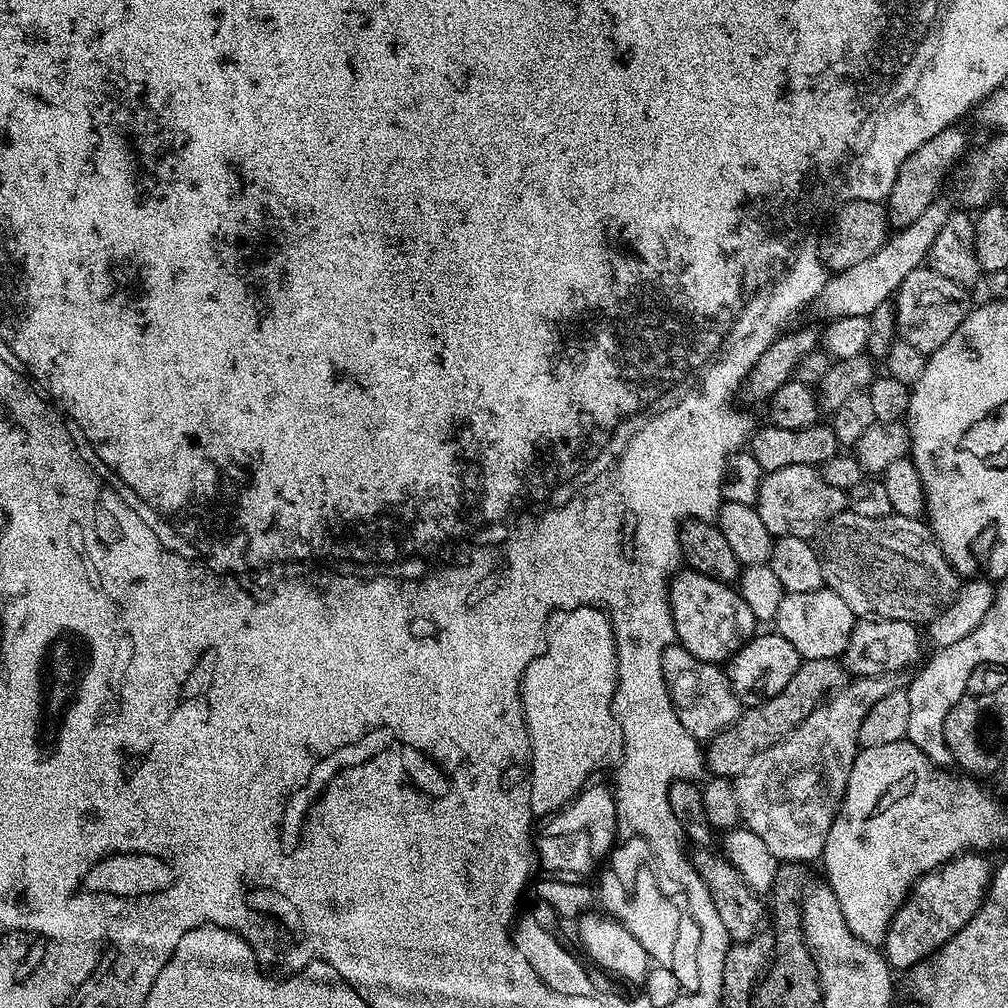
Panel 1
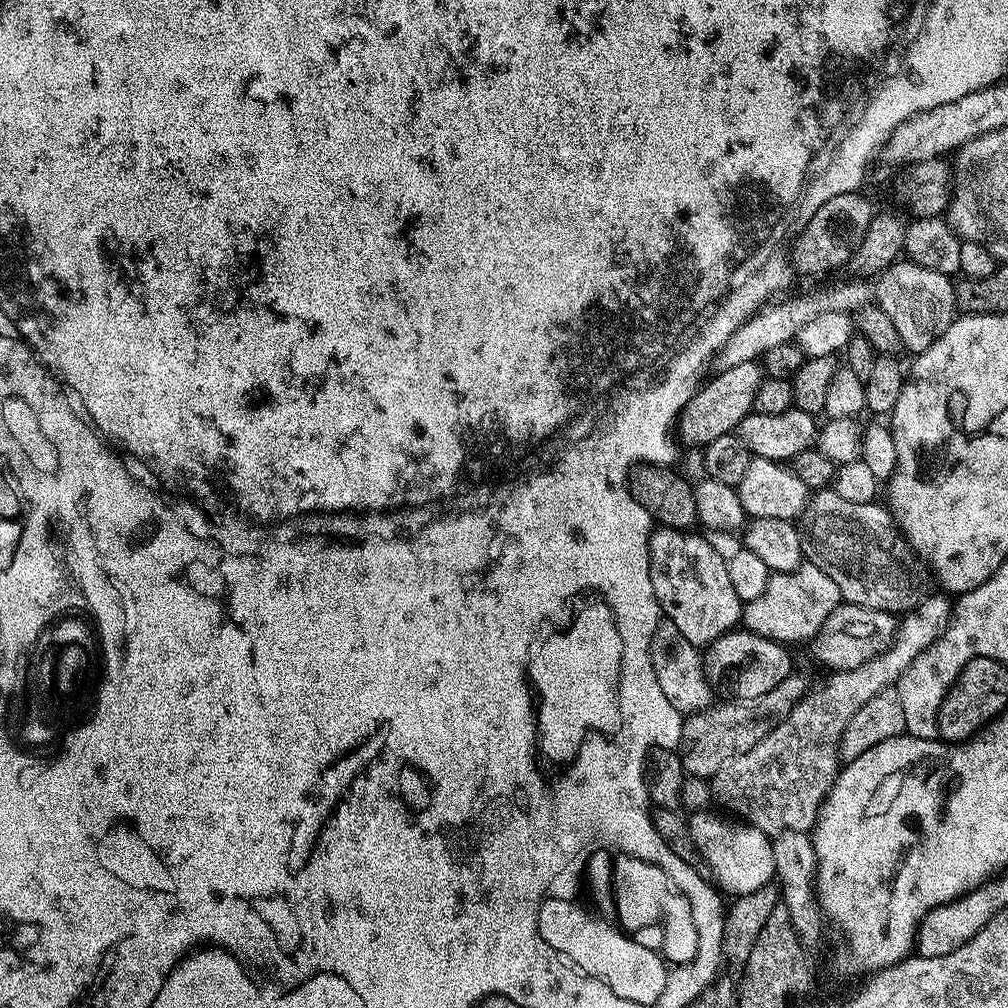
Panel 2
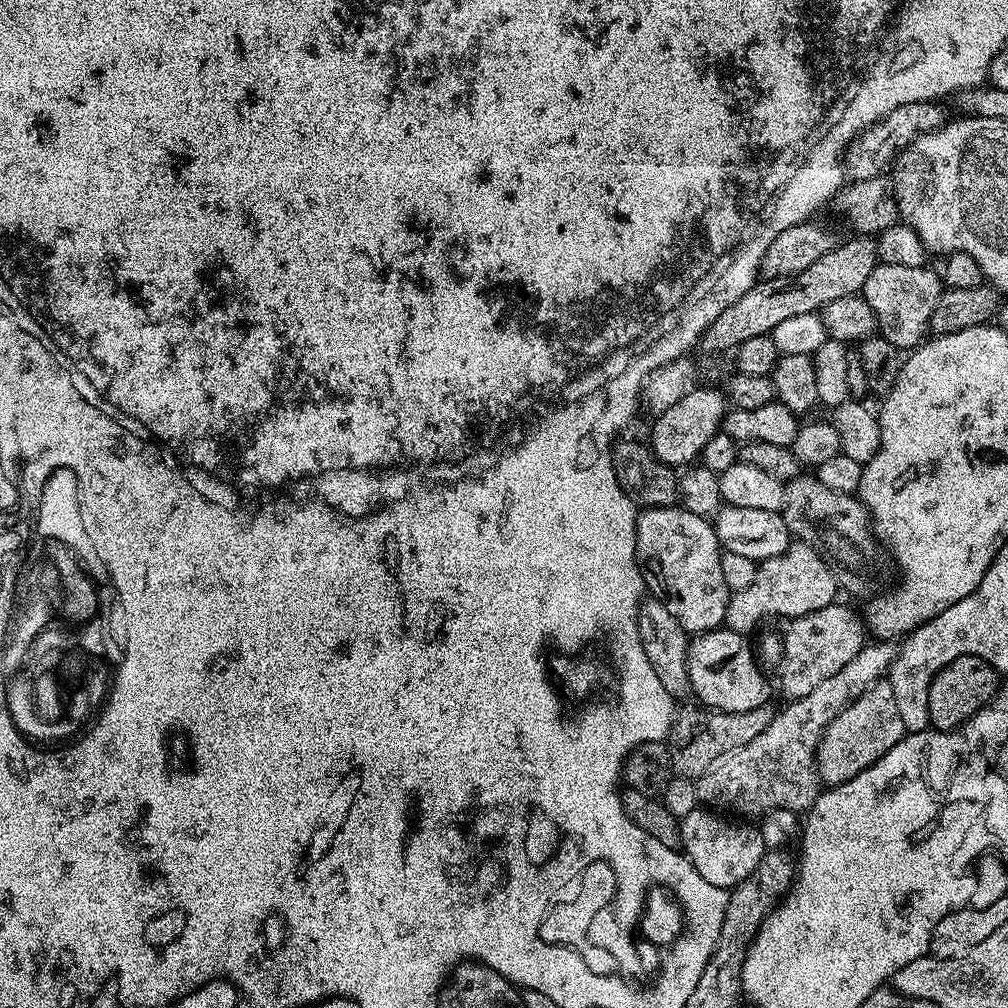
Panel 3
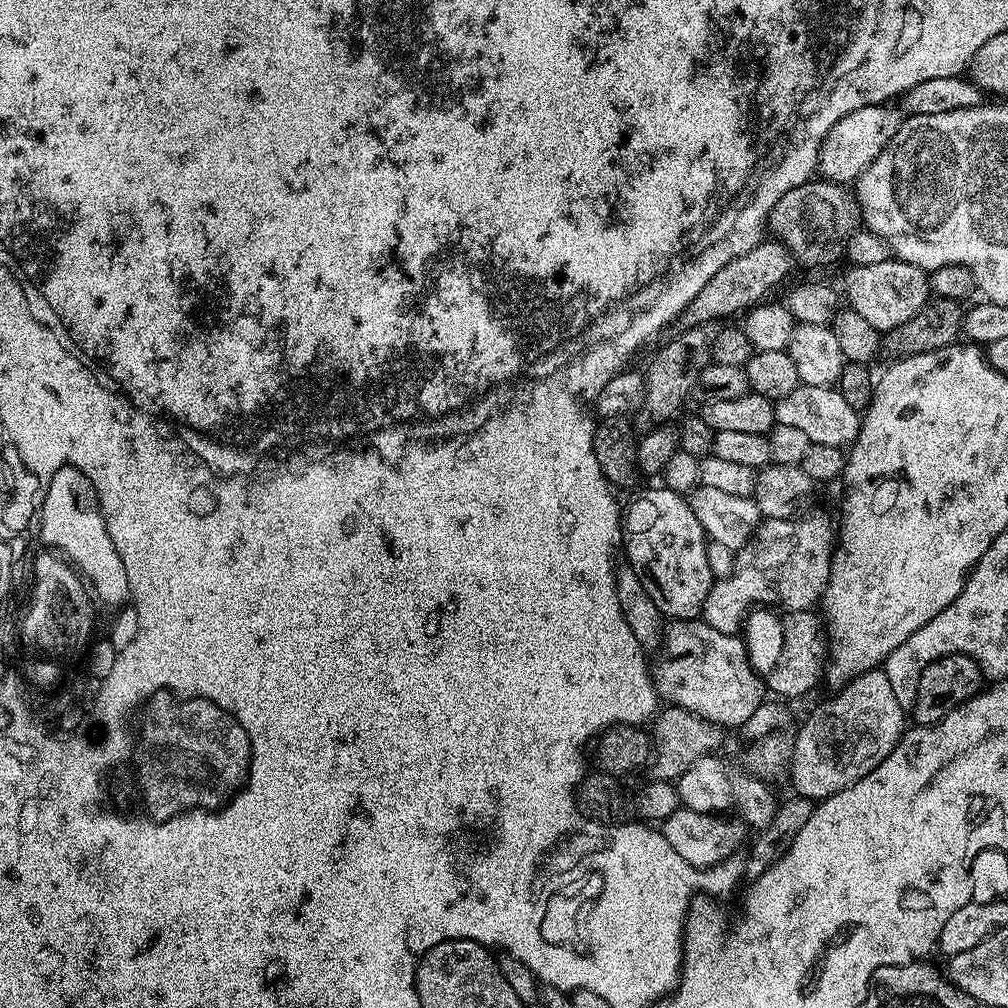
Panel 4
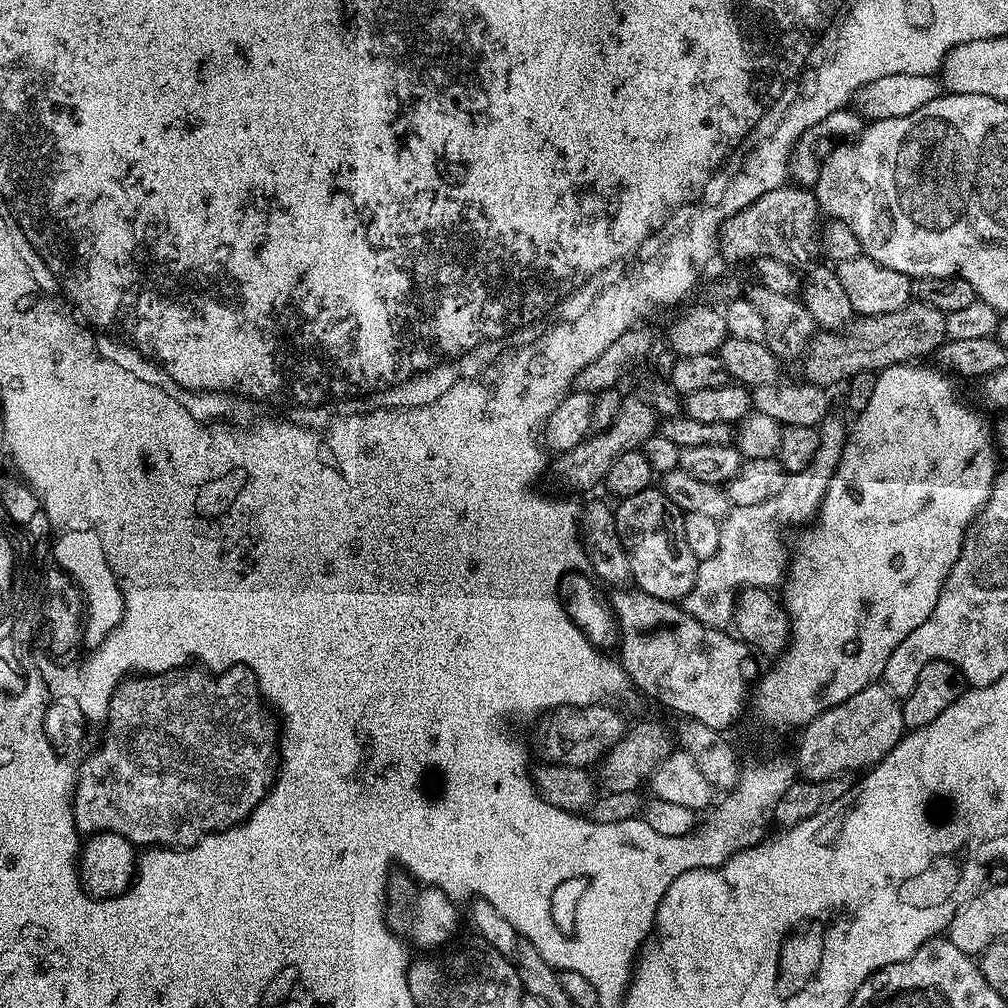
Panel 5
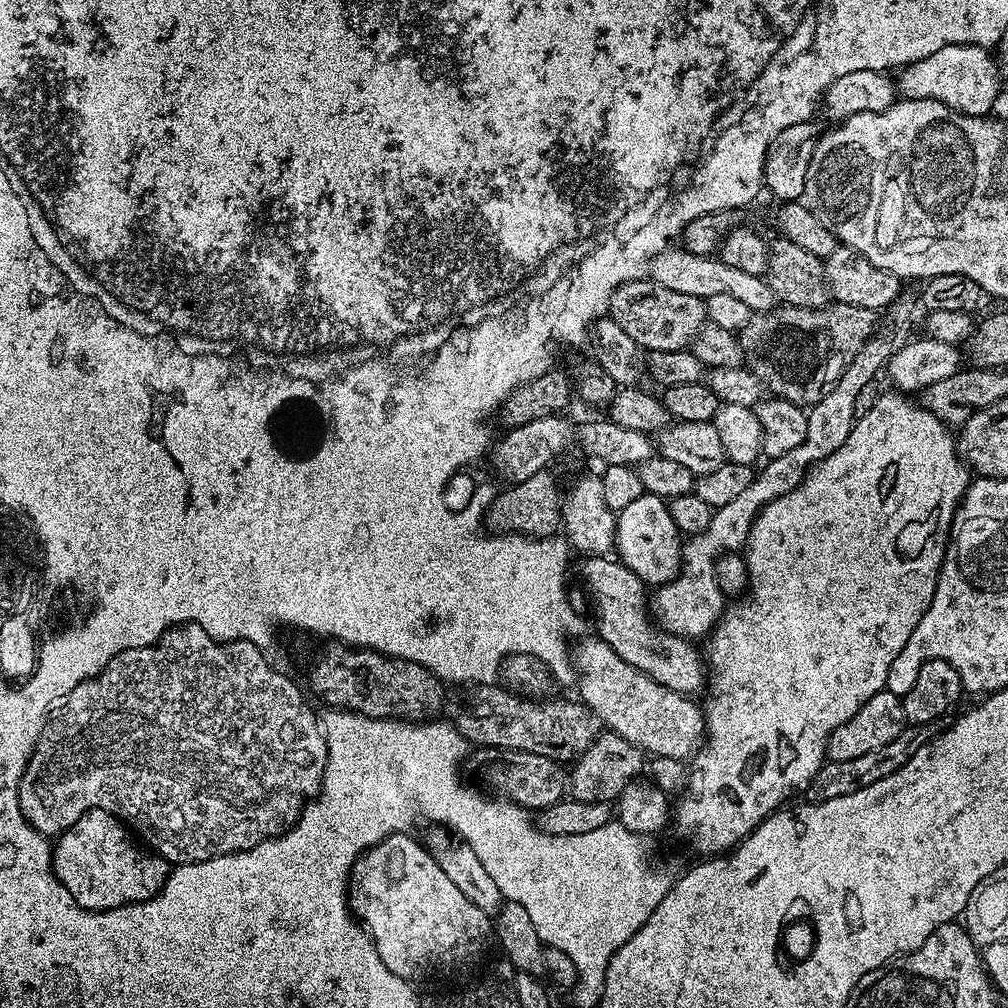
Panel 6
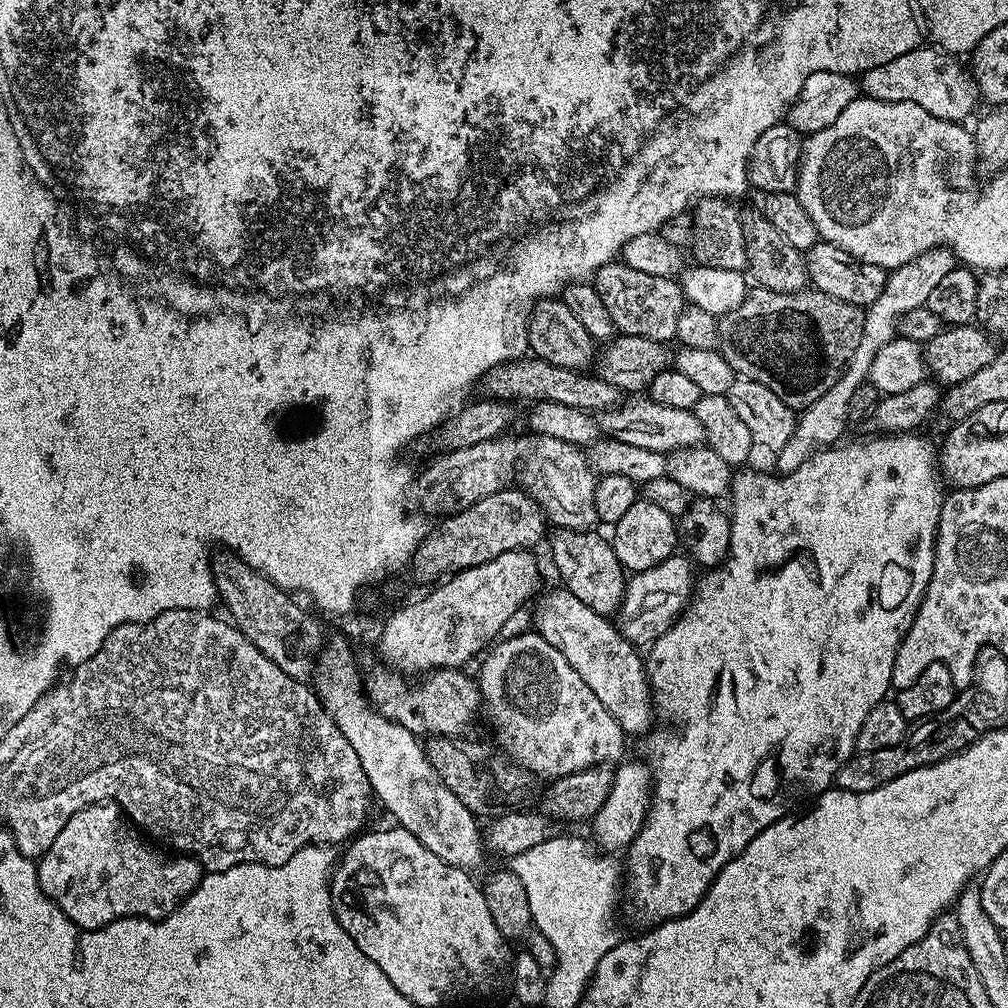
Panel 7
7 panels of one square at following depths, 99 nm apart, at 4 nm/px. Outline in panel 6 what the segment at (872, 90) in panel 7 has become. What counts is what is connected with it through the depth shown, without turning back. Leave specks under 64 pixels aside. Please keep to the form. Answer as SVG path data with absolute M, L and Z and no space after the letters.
M947 44L918 62L905 64L894 80L897 93L905 100L933 100L967 116L987 117L1000 93L1002 73L986 49L978 44Z

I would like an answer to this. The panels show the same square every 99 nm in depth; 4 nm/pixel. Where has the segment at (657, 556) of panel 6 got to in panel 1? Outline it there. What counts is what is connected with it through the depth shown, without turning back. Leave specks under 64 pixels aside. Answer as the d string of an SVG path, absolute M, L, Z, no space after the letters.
M685 567L669 579L668 601L678 643L702 662L723 665L757 635L758 622L739 591L732 584L723 584L692 568Z

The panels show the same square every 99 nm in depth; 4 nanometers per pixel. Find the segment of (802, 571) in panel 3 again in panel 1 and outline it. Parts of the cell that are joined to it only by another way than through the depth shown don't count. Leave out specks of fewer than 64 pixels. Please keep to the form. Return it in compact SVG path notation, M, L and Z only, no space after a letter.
M825 586L809 592L790 592L782 598L782 606L778 606L778 614L774 621L775 631L794 650L798 650L801 661L834 660L843 657L848 648L852 627L858 622L853 616L850 606L838 598L832 589Z

